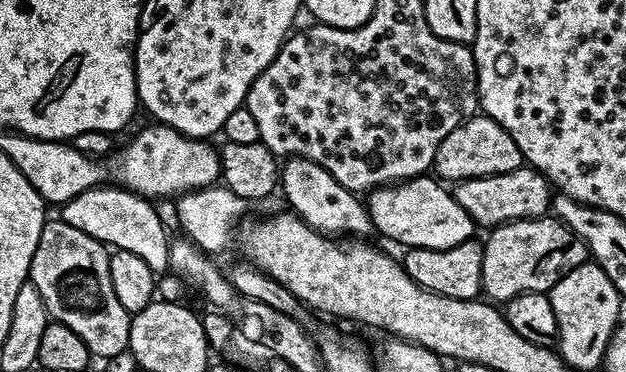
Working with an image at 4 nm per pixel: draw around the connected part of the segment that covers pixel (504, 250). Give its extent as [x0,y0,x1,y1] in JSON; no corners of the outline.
[482,216,589,304]

